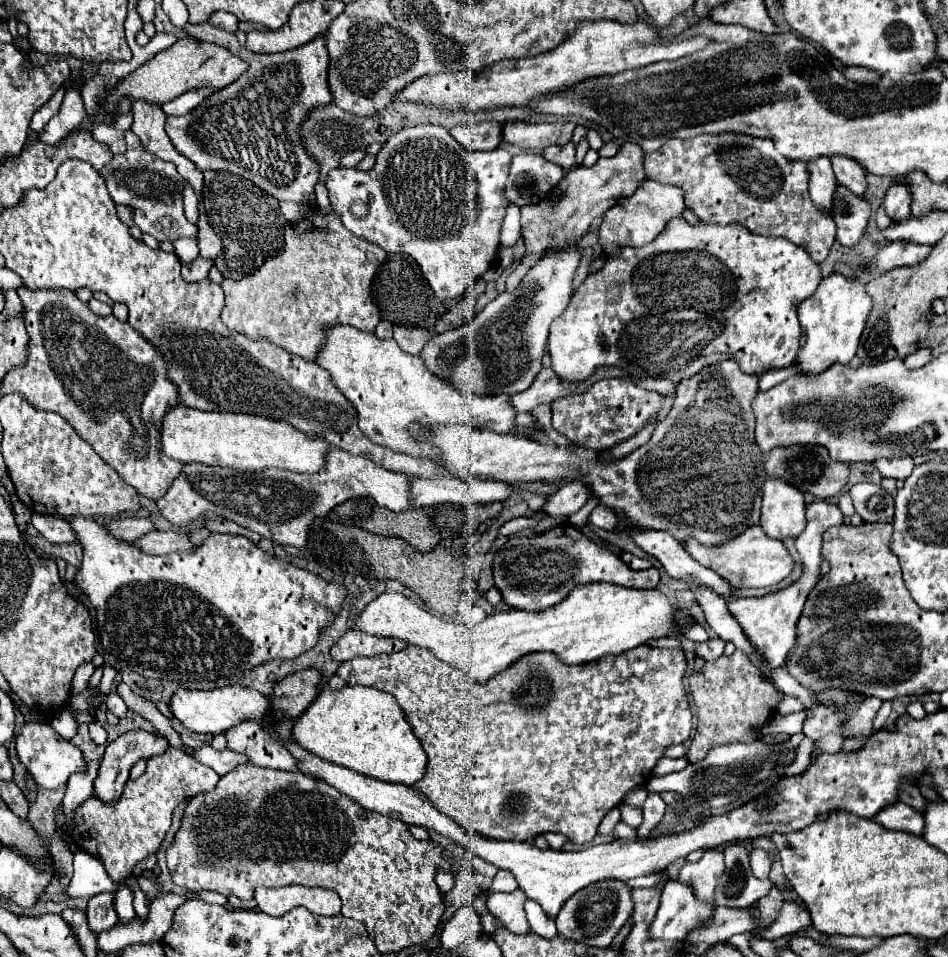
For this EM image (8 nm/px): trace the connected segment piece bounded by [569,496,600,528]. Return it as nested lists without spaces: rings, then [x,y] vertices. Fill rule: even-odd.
[[[591,496],[587,503],[578,512],[569,517],[569,523],[573,526],[581,528],[584,524],[587,524],[591,511],[599,504],[598,498]]]

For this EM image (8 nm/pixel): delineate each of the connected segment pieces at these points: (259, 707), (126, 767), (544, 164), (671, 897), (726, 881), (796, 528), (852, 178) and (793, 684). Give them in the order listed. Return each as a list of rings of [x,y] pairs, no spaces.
[[[224,686],[214,690],[176,690],[168,702],[170,712],[174,718],[178,718],[188,730],[198,734],[222,734],[234,726],[238,726],[242,720],[254,720],[260,724],[260,720],[266,720],[270,714],[268,698],[260,692],[244,686]]]
[[[134,730],[134,732],[122,734],[114,742],[110,742],[106,748],[106,754],[102,758],[102,764],[100,764],[100,774],[94,782],[94,796],[98,796],[102,802],[108,802],[108,804],[114,802],[114,798],[118,798],[118,794],[122,794],[130,768],[142,758],[152,758],[152,756],[162,754],[168,746],[170,744],[162,734],[152,734],[152,732],[144,732],[144,730]]]
[[[520,152],[512,158],[512,168],[504,186],[504,198],[514,206],[538,204],[560,180],[564,172],[540,154]]]
[[[668,880],[662,890],[658,914],[650,926],[650,938],[660,940],[680,940],[702,922],[714,918],[714,908],[708,902],[698,902],[694,890],[678,880]]]
[[[740,842],[728,844],[724,848],[724,858],[726,858],[726,872],[722,880],[718,880],[714,892],[716,906],[748,908],[770,892],[772,888],[770,880],[756,880],[752,876],[748,852]]]
[[[766,478],[760,526],[770,538],[796,538],[806,528],[804,494],[784,480]]]
[[[834,158],[832,168],[842,186],[850,188],[854,194],[860,194],[860,196],[866,194],[868,190],[866,170],[858,162],[854,162],[852,158]]]
[[[778,670],[778,672],[774,674],[772,682],[774,682],[774,686],[776,686],[780,692],[798,696],[798,698],[802,700],[804,706],[808,706],[808,704],[814,702],[814,696],[810,694],[810,690],[806,690],[804,686],[800,686],[800,684],[798,684],[798,682],[796,682],[796,680],[786,672],[786,670]]]

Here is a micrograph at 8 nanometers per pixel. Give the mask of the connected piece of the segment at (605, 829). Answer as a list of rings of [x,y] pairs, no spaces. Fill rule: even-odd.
[[[614,808],[614,810],[610,810],[610,812],[602,818],[600,828],[598,828],[598,834],[602,834],[602,836],[612,834],[612,830],[614,830],[614,826],[616,826],[618,822],[620,822],[620,810]]]

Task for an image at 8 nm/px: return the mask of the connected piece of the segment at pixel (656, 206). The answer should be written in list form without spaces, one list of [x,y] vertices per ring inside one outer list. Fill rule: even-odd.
[[[654,180],[644,182],[634,196],[624,198],[616,206],[612,206],[600,224],[598,242],[604,250],[604,254],[620,254],[620,248],[624,246],[644,246],[652,242],[672,218],[682,218],[686,206],[684,206],[684,190],[670,184],[658,184]]]

